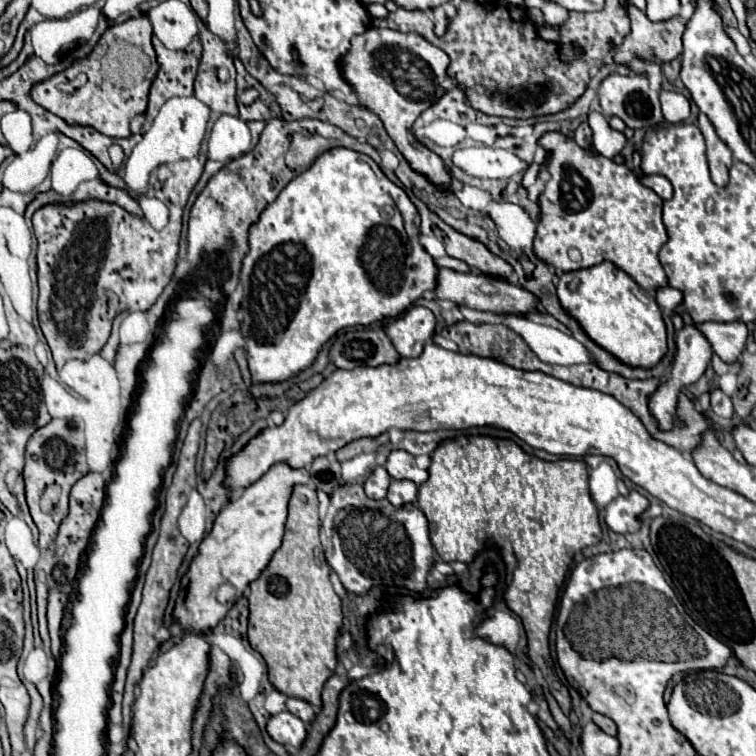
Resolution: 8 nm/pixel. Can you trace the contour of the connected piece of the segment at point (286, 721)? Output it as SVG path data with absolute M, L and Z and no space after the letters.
M288 711L280 715L272 715L266 729L274 741L286 745L288 749L300 749L306 737L306 725Z

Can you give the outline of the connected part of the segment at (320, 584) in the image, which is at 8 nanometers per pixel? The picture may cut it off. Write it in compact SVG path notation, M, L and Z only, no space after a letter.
M296 485L290 507L288 507L288 523L282 547L274 553L270 565L262 571L262 575L250 583L250 621L248 621L248 641L250 645L264 657L268 665L270 683L284 693L286 697L296 697L308 701L310 705L322 705L320 693L326 679L334 673L338 665L336 657L336 639L342 629L342 603L332 589L330 571L324 559L324 551L318 537L318 497L316 491L308 485Z

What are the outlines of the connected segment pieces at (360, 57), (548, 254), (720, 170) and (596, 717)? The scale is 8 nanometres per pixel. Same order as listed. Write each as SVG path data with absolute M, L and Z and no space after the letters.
M370 27L368 31L356 35L352 39L352 49L344 57L344 79L354 87L360 103L382 119L388 135L408 165L426 177L428 183L444 189L450 189L452 181L446 165L436 153L416 141L410 127L422 111L426 111L446 93L442 83L448 77L448 63L448 55L418 33L400 33L388 27Z
M546 131L538 139L538 147L542 147L546 153L542 163L548 169L550 179L544 183L544 189L538 197L540 219L536 225L534 239L536 257L540 257L546 265L552 265L556 271L562 273L592 267L602 261L612 261L646 291L666 287L668 277L658 261L658 251L668 241L666 227L662 223L662 199L652 189L644 187L626 165L618 165L592 149L580 149L580 145L576 145L574 139L568 139L562 131Z
M700 113L698 123L700 123L700 131L702 131L704 139L706 139L706 155L708 155L708 163L710 163L712 181L716 185L728 185L728 171L730 171L730 167L734 163L732 151L716 135L714 125L708 121L708 117L704 113Z
M594 713L592 715L592 721L604 731L604 733L608 733L608 735L616 735L616 723L612 721L612 719L608 719L608 717L604 717L604 715L600 715L600 713Z

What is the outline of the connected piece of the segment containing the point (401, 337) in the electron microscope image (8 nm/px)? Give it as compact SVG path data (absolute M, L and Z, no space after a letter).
M412 305L402 317L386 325L386 333L402 357L418 357L424 349L424 343L432 339L434 327L434 313L426 307Z

